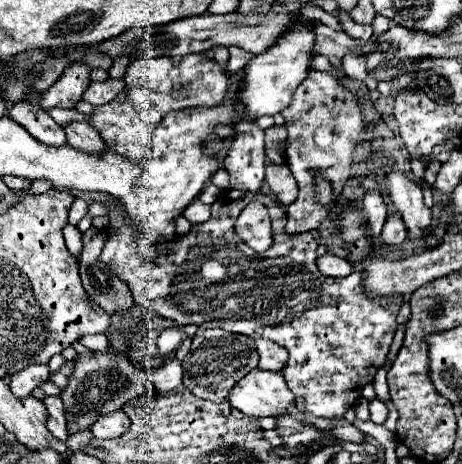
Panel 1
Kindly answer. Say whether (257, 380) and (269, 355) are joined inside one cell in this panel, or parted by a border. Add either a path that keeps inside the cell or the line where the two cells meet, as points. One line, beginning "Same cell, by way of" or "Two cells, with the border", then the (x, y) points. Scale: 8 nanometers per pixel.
Two cells, with the border (257, 368), (261, 370), (280, 372)

